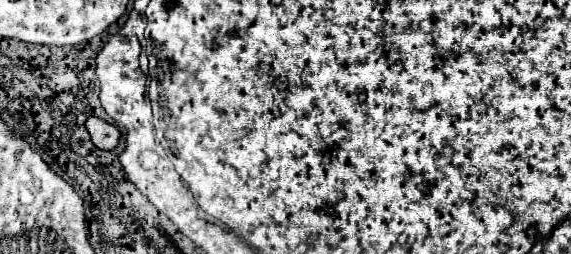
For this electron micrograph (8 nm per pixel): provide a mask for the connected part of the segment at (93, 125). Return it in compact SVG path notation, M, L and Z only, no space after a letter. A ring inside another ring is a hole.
M89 117L87 119L87 131L91 133L91 141L97 149L103 149L103 151L113 151L119 143L119 129L99 117Z

